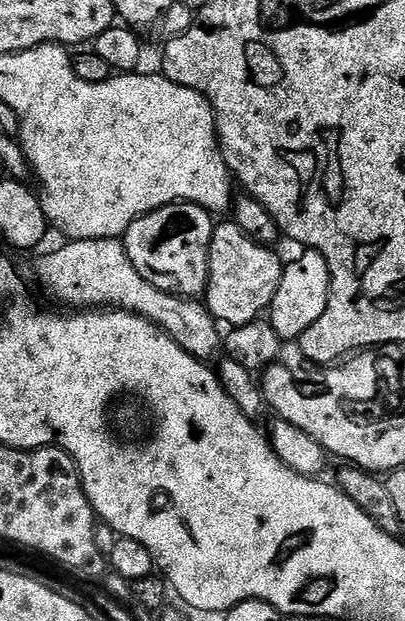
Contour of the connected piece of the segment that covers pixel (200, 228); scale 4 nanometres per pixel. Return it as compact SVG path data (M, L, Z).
M177 202L137 218L125 230L122 243L130 262L134 262L134 270L138 270L150 286L158 286L158 290L166 290L181 298L200 298L208 290L213 227L213 213L196 204Z

